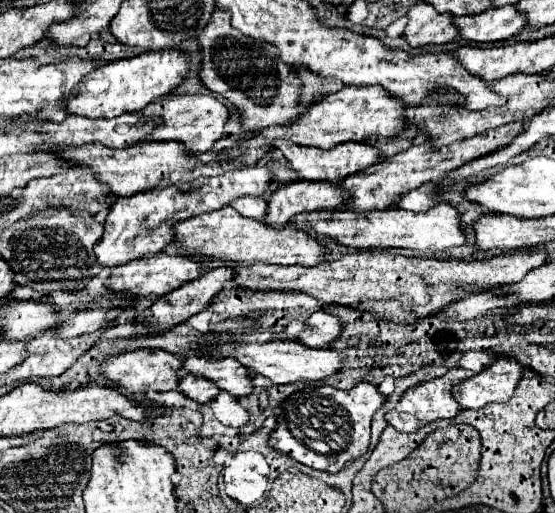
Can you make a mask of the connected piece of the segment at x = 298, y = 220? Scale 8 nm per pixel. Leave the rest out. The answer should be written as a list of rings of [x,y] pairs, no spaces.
[[[440,202],[428,212],[410,212],[400,208],[370,210],[362,214],[354,214],[348,210],[346,212],[320,210],[320,212],[304,212],[296,216],[292,222],[304,232],[328,236],[352,248],[410,248],[410,250],[442,252],[466,244],[466,234],[462,230],[460,218],[462,214],[458,212],[456,206],[452,206],[450,202]]]

